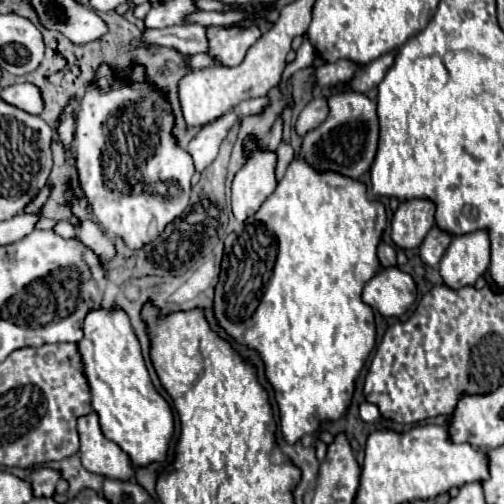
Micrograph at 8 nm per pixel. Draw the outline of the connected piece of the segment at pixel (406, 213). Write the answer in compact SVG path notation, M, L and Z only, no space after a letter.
M431 199L401 201L391 221L391 239L401 249L415 249L435 225L435 203Z

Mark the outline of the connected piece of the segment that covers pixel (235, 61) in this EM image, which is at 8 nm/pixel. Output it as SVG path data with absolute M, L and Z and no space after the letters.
M251 27L245 31L239 29L207 29L209 37L209 53L219 59L223 65L239 65L247 53L247 49L261 37L259 27Z

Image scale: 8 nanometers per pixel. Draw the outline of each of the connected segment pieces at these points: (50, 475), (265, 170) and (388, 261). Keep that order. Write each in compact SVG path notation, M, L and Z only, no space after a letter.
M33 467L27 477L35 497L53 497L59 479L61 479L61 471L51 467Z
M249 135L243 141L243 167L235 173L231 185L231 201L233 201L233 215L239 221L245 221L255 213L261 203L275 191L275 167L277 167L277 153L259 147L259 139Z
M381 243L379 249L377 249L377 255L379 255L379 261L381 261L381 267L395 267L397 265L397 257L395 257L395 249L387 243Z

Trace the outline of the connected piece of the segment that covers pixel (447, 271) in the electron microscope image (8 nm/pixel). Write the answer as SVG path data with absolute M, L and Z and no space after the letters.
M479 229L467 235L455 235L447 247L439 271L445 285L459 289L475 285L475 281L487 271L491 259L491 241L487 229Z

